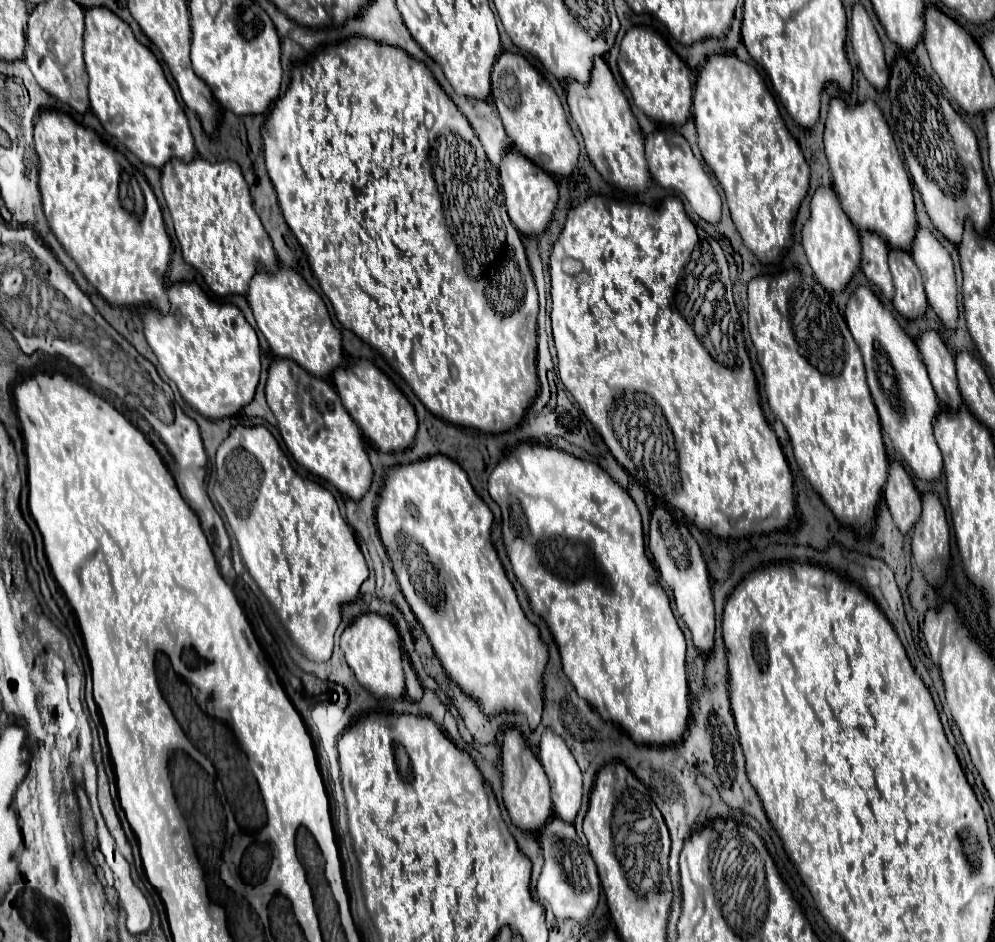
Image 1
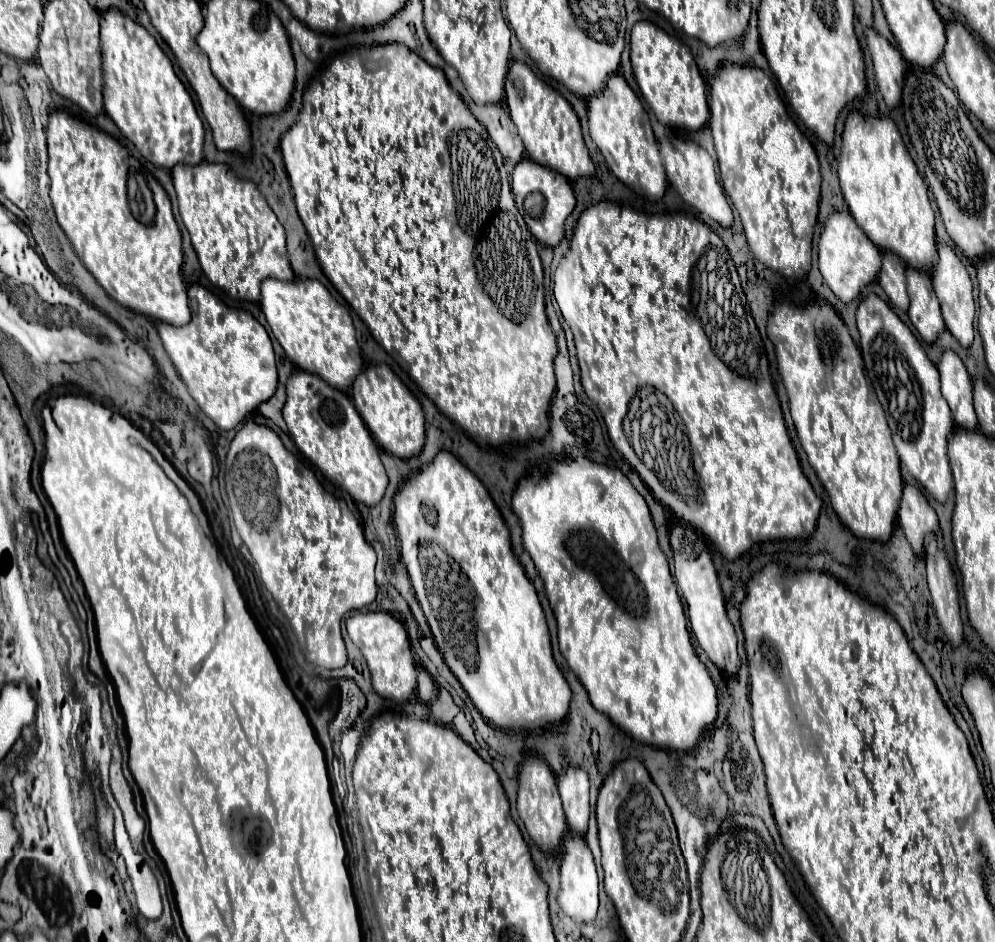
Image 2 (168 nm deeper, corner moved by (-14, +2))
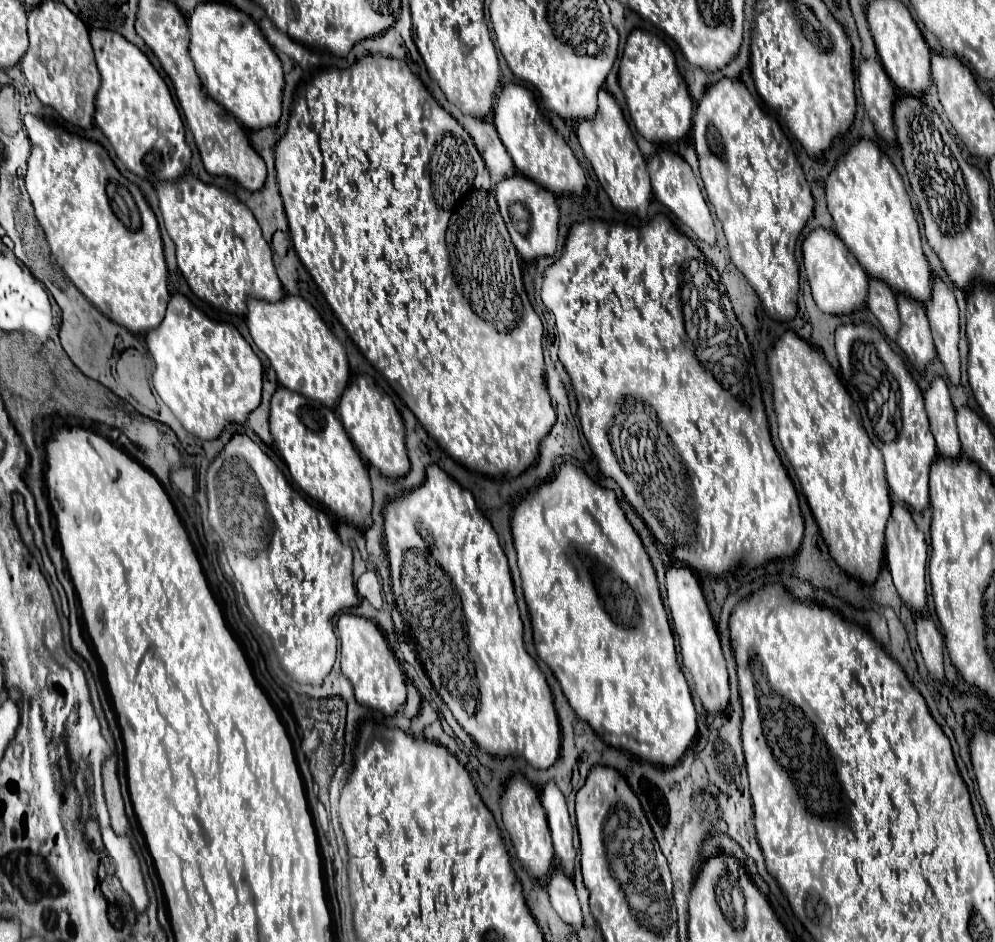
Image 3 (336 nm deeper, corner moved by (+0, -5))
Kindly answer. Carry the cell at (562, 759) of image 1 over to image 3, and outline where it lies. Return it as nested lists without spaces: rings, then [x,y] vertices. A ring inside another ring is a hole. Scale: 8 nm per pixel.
[[[550,781],[544,787],[542,793],[542,805],[546,809],[546,817],[548,817],[548,825],[550,825],[550,833],[552,833],[552,841],[554,841],[554,851],[556,851],[556,859],[560,861],[560,865],[564,867],[564,871],[568,875],[572,875],[574,871],[574,847],[572,847],[572,823],[570,823],[570,813],[568,813],[568,805],[566,799],[562,795],[562,791],[558,789],[558,785],[554,781]]]

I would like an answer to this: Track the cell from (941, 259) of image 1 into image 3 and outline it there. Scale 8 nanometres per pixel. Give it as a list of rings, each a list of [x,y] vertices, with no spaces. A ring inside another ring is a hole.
[[[938,275],[932,277],[932,297],[926,303],[926,313],[928,313],[938,357],[942,359],[942,363],[950,375],[950,381],[958,385],[958,381],[960,381],[958,303],[956,303],[954,293],[946,287],[946,283]]]

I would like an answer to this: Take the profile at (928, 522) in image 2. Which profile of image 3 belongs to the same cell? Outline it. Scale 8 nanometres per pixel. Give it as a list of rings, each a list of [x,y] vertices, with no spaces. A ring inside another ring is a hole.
[[[900,503],[892,507],[890,523],[886,527],[886,563],[890,567],[894,585],[902,601],[910,605],[914,613],[924,613],[926,611],[926,563],[928,563],[926,541],[922,531],[916,527],[910,511]]]

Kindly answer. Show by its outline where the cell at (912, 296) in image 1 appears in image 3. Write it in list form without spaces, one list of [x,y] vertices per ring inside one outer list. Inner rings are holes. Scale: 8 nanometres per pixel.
[[[900,293],[896,295],[896,301],[900,311],[900,321],[902,321],[896,343],[906,353],[908,361],[918,371],[922,371],[926,363],[936,355],[932,335],[930,335],[930,325],[926,319],[926,309],[920,301],[910,301],[910,297]]]

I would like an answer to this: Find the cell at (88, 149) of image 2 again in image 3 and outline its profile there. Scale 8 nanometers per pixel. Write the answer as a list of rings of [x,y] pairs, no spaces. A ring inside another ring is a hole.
[[[26,115],[24,123],[32,141],[32,153],[28,157],[28,173],[26,173],[26,191],[32,199],[36,217],[46,233],[56,263],[64,269],[70,281],[82,291],[82,295],[86,295],[86,299],[94,307],[98,307],[108,319],[116,321],[118,325],[126,327],[132,333],[158,329],[171,295],[168,293],[168,269],[164,259],[162,237],[152,209],[146,203],[142,229],[128,231],[116,219],[106,195],[106,171],[102,161],[98,159],[98,151],[102,149],[100,147],[92,151],[84,149],[82,143],[86,141],[82,141],[78,135],[72,137],[68,133],[58,133],[40,117]]]

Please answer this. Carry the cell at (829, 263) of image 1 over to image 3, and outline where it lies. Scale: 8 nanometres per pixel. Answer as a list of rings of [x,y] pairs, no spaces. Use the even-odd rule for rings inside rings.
[[[816,229],[802,243],[804,271],[812,287],[812,297],[824,313],[852,313],[868,295],[868,273],[858,265],[858,259],[842,245],[842,239],[832,229]]]

